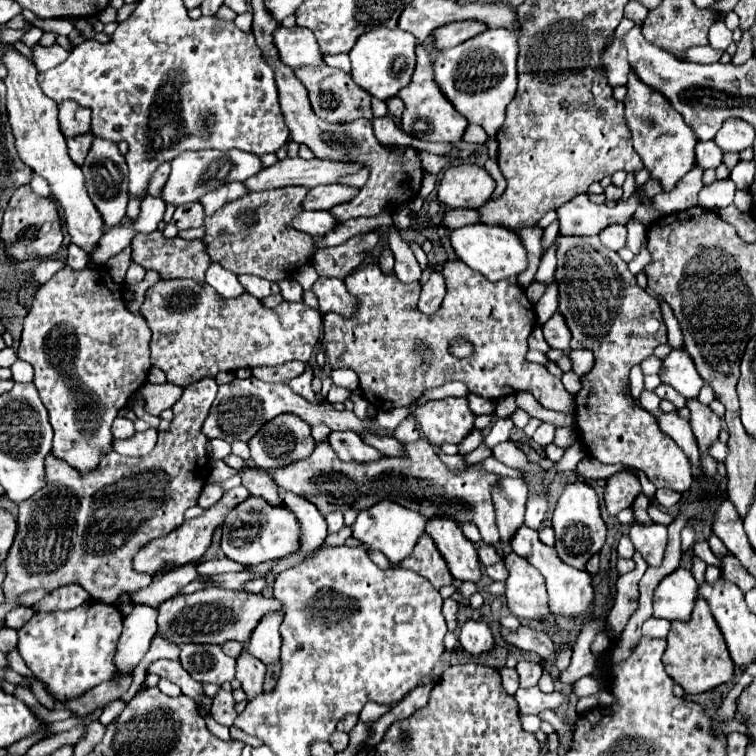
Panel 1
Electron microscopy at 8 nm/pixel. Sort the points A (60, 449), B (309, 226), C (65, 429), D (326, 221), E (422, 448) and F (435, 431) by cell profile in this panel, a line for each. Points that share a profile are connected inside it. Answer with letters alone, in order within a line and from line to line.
A C
B D
E
F

